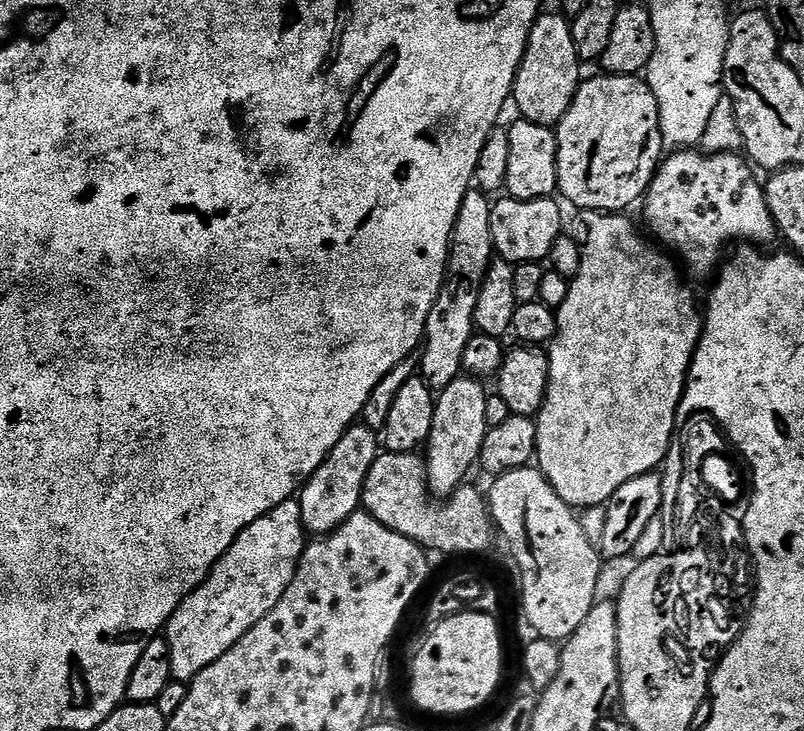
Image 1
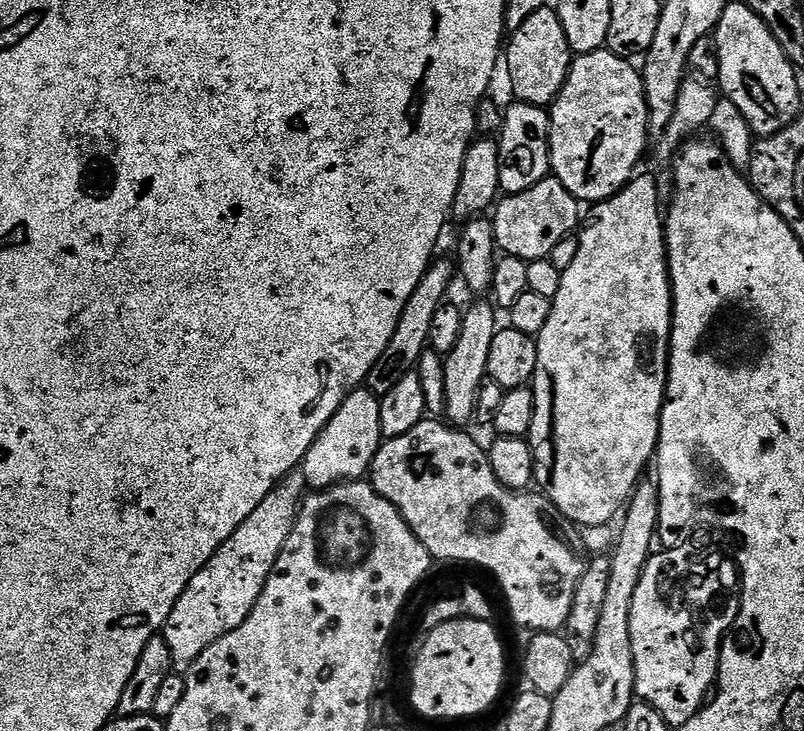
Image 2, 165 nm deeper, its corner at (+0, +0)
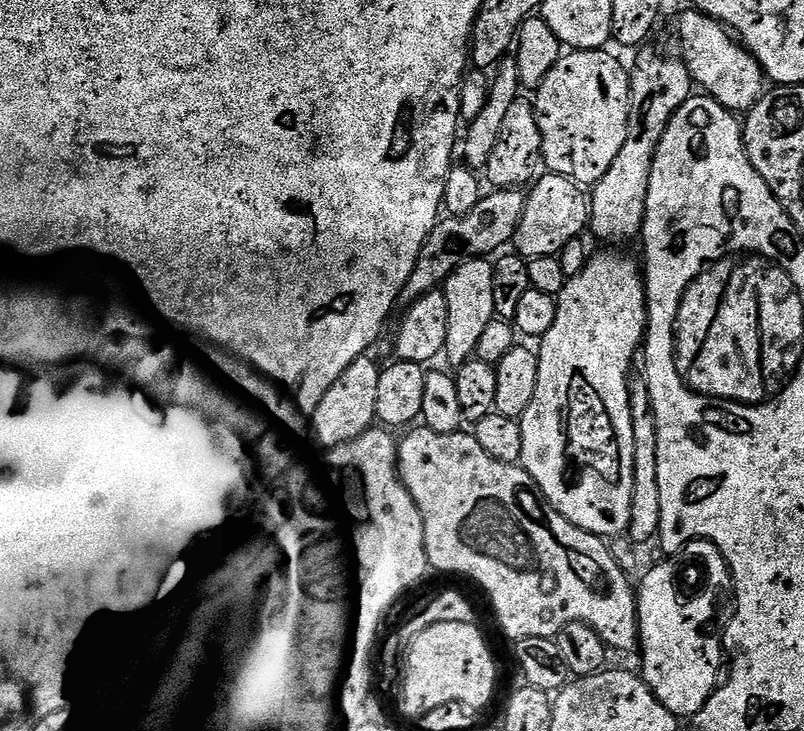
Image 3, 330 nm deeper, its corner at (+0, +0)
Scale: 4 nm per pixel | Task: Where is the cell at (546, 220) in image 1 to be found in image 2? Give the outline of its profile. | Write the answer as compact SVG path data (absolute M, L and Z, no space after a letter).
M555 178L538 182L538 186L530 186L530 190L522 194L505 195L495 205L496 216L491 217L496 247L503 255L517 256L526 261L549 259L554 246L577 231L581 223L580 208L581 201L575 200L570 190Z

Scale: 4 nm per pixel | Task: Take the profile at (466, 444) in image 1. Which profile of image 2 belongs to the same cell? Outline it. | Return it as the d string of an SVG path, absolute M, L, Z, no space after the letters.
M491 303L488 304L472 304L468 312L466 308L460 322L458 342L454 342L452 349L444 356L444 373L446 374L444 416L456 426L464 426L468 419L471 421L475 417L478 390L488 374L490 342L494 342L494 334L498 330L497 309Z

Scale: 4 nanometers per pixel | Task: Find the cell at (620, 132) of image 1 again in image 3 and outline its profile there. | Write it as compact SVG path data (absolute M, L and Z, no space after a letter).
M572 50L561 55L534 92L547 171L575 180L581 186L595 186L614 166L614 158L618 158L626 142L631 105L629 69L624 69L608 50Z

